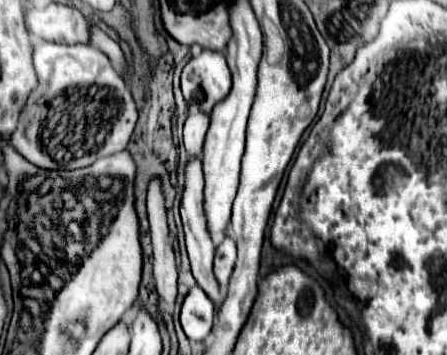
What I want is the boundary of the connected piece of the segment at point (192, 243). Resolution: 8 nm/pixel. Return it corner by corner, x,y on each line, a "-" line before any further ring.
191,156
187,158
185,164
185,186
183,186
183,196
181,196
181,222
183,222
183,230
185,230
185,242
187,242
187,252
189,252
189,260
191,260
191,270
193,276
197,280
197,284
207,292
207,296
217,302
219,300
219,286
217,280
213,276
213,254
215,254
215,246
209,238
209,232
205,228
205,214
203,214
203,170
201,170
201,158
199,156

